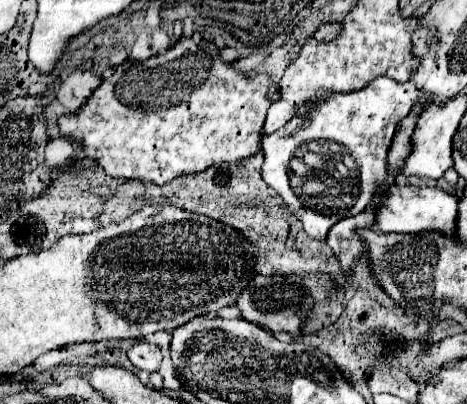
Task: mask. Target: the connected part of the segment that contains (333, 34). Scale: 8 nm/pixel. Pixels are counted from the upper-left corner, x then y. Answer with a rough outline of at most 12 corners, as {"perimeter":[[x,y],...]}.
{"perimeter":[[341,24],[322,25],[314,38],[319,41],[335,40],[341,32]]}

